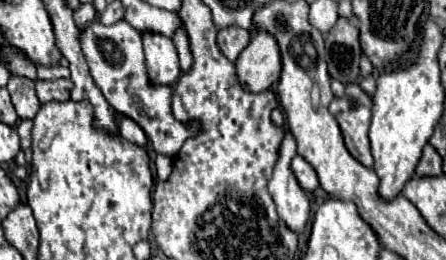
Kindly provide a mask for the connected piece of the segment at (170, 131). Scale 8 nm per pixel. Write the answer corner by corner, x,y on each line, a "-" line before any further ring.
95,19
85,31
81,31
81,47
87,59
89,71
97,87
105,95
105,99
111,103
111,107
117,113
133,119
145,131
145,135
149,137
157,153
165,153
169,157
177,155
185,139
199,131
199,125
195,121
191,121
191,129
185,129
185,125
173,117
171,113
173,87
171,85
153,87
149,83
143,45
141,45
141,33
133,25
129,25
125,19
117,21
111,27
105,27

